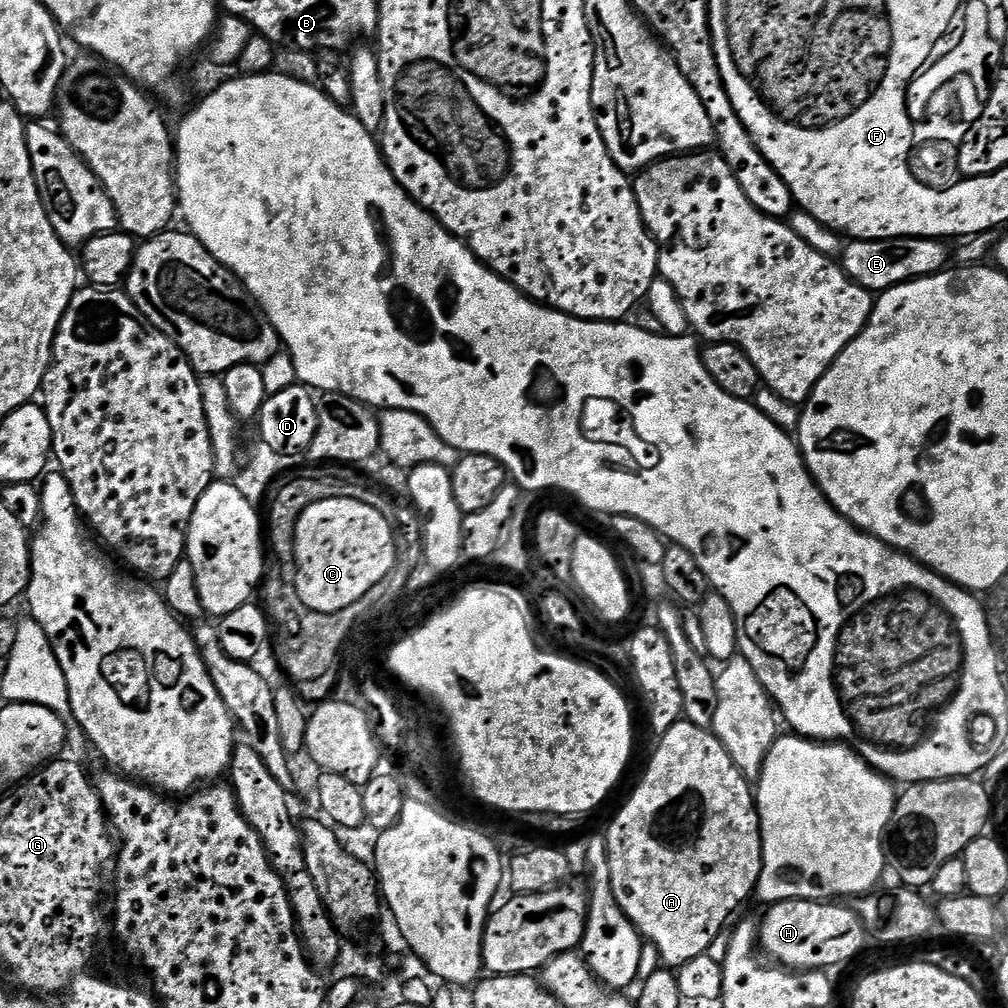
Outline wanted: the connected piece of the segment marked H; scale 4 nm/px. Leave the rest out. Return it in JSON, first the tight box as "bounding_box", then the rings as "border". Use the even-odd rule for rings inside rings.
{"bounding_box":[758,900,866,970],"border":[[[784,900],[771,905],[758,924],[758,944],[769,961],[789,970],[832,970],[835,964],[852,960],[864,948],[866,925],[851,907],[843,908],[840,902],[821,902],[819,900]]]}

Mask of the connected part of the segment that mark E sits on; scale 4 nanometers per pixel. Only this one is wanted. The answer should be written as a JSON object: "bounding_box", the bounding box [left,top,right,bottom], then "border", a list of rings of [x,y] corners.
{"bounding_box":[840,237,949,294],"border":[[[935,237],[852,240],[841,251],[840,265],[856,284],[873,294],[879,294],[894,285],[943,271],[949,265],[948,248],[945,244],[945,241]]]}

